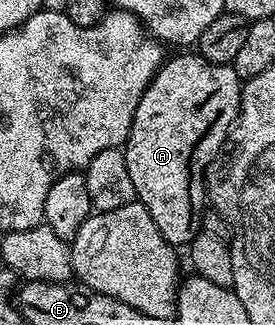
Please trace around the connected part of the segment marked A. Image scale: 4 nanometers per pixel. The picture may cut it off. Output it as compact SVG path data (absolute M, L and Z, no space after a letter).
M199 52L177 53L180 53L177 57L169 56L165 60L156 72L156 78L146 87L142 99L138 99L138 111L134 111L134 123L122 148L126 168L130 170L130 179L134 182L136 200L144 204L146 211L150 211L150 219L154 219L154 223L158 223L158 231L162 231L162 239L169 241L173 247L187 247L202 231L206 208L204 172L219 155L224 140L226 145L240 115L242 78L231 65L210 63Z

